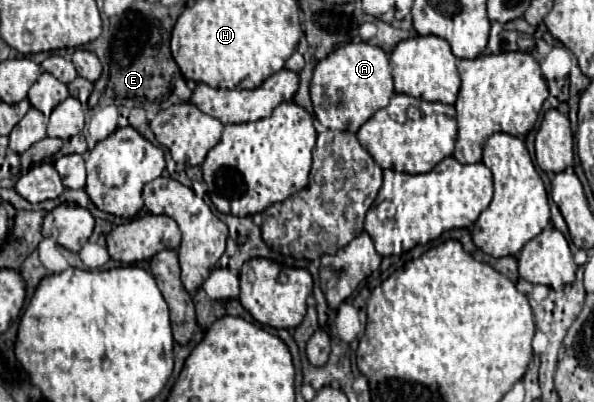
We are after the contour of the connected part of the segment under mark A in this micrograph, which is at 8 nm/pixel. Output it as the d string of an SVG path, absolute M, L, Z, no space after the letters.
M347 43L315 65L309 93L315 117L323 127L357 133L359 127L375 111L387 107L395 95L389 57L383 49L369 43Z

